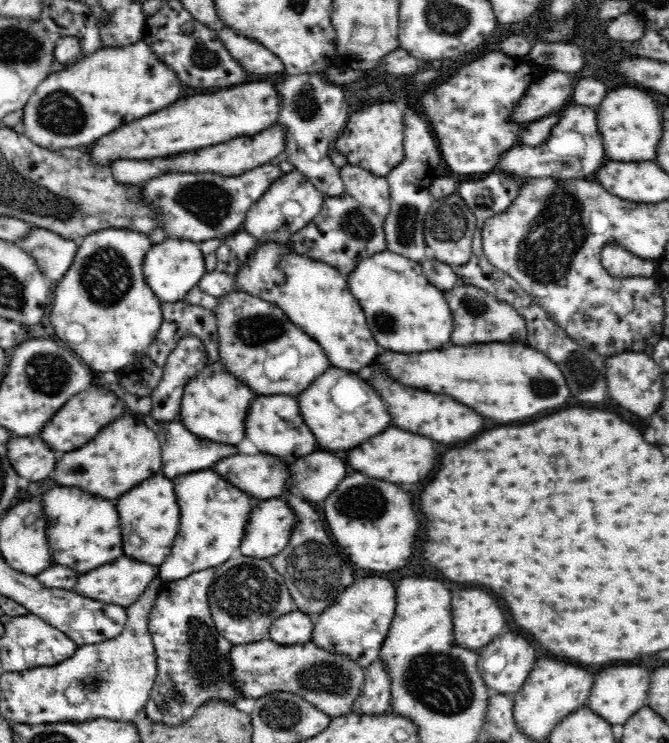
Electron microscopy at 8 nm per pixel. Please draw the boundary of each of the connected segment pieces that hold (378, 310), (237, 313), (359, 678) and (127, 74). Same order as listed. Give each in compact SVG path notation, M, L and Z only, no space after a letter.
M386 249L363 258L347 274L347 282L350 293L364 311L376 342L385 350L412 354L442 349L442 346L452 344L452 310L445 292L426 278L420 261L410 260Z
M236 290L218 297L217 300L218 303L213 312L216 315L218 342L220 342L219 361L230 374L234 374L254 394L264 394L264 396L290 394L290 396L294 396L330 368L330 362L328 362L324 350L309 334L290 322L280 306Z
M268 638L233 646L229 650L229 661L235 688L244 699L257 699L278 691L294 693L333 718L350 713L353 702L361 695L365 668L349 656L318 648L311 640L304 644L282 646Z
M136 41L121 47L101 47L91 55L84 56L60 71L50 73L30 95L24 106L20 131L34 144L46 149L74 149L76 146L94 144L98 138L113 133L118 127L144 118L148 114L166 108L180 99L178 75L144 41Z

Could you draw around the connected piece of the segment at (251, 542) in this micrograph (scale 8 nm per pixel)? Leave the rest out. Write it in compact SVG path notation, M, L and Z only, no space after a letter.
M260 500L250 512L242 540L242 554L248 558L270 558L284 550L294 526L294 512L284 500Z

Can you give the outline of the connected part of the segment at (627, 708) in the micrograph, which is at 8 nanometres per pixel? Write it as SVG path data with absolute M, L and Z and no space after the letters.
M616 666L594 676L594 686L588 696L588 706L610 724L624 724L636 710L646 706L650 688L650 672L642 666Z

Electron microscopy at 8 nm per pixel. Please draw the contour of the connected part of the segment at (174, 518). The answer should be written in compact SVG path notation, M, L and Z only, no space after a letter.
M164 476L148 478L146 482L140 482L138 486L134 486L134 490L130 490L122 498L118 498L116 506L118 506L118 514L120 514L123 538L130 536L132 530L138 530L138 534L144 540L144 546L140 550L130 546L128 540L123 540L123 554L156 568L160 567L170 556L172 544L174 544L174 538L176 538L180 526L180 508L178 508L172 480L168 480Z

